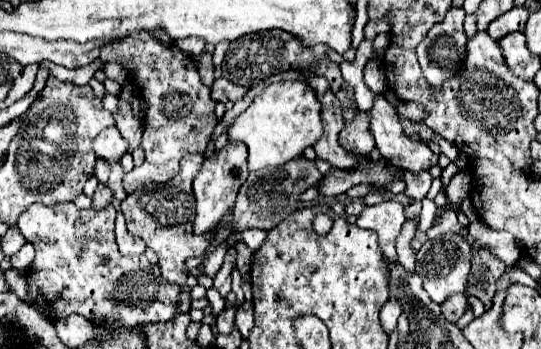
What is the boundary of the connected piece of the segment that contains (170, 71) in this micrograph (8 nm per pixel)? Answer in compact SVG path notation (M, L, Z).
M142 31L124 41L106 45L100 53L102 61L116 61L124 65L132 75L142 97L148 101L144 117L142 147L146 159L140 167L134 167L124 175L126 193L134 193L150 183L166 183L178 173L178 163L188 153L204 153L210 135L216 127L214 101L210 99L210 87L206 87L196 71L190 55L180 51L176 45L160 45L150 33Z

